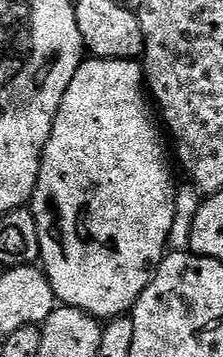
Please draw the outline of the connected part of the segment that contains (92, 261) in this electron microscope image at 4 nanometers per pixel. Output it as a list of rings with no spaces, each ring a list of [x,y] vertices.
[[[94,57],[82,61],[81,67],[75,72],[75,80],[71,80],[71,84],[67,84],[67,92],[57,109],[51,136],[43,148],[37,187],[33,189],[31,199],[31,209],[39,228],[39,252],[41,253],[39,265],[44,270],[53,289],[54,299],[58,303],[79,308],[98,320],[120,318],[132,311],[143,288],[147,288],[147,284],[153,279],[153,273],[156,272],[157,266],[167,253],[171,220],[175,220],[175,200],[179,189],[178,183],[173,183],[173,170],[169,167],[171,150],[167,142],[167,147],[165,147],[164,141],[166,142],[166,139],[163,137],[162,127],[159,125],[158,119],[151,109],[150,99],[147,97],[145,71],[140,61],[128,62],[127,60],[107,60]]]

